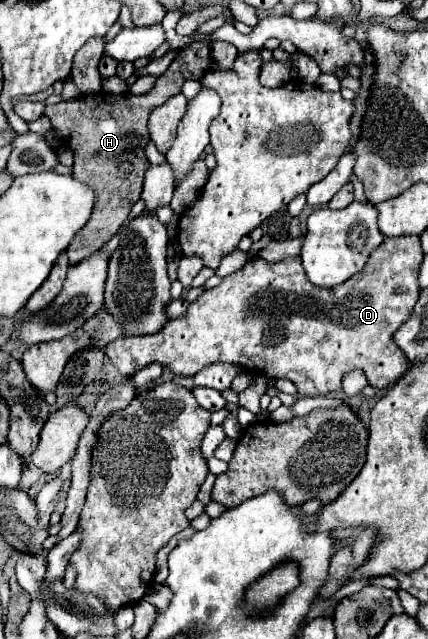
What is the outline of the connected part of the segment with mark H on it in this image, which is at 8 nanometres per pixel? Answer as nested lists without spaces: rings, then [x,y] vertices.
[[[194,42],[172,60],[172,64],[164,74],[156,78],[156,84],[148,94],[112,96],[100,92],[98,96],[80,96],[76,100],[44,108],[44,114],[50,118],[52,128],[58,132],[62,140],[68,142],[68,146],[74,152],[72,176],[88,184],[96,194],[96,204],[88,224],[80,228],[80,232],[76,232],[72,244],[68,246],[72,266],[76,266],[76,262],[88,258],[90,254],[96,254],[126,222],[130,208],[140,198],[148,160],[144,156],[142,142],[134,144],[134,140],[140,134],[148,136],[146,120],[150,110],[164,104],[170,96],[178,94],[182,90],[184,80],[188,78],[198,80],[208,68],[210,68],[210,46],[204,42]]]

